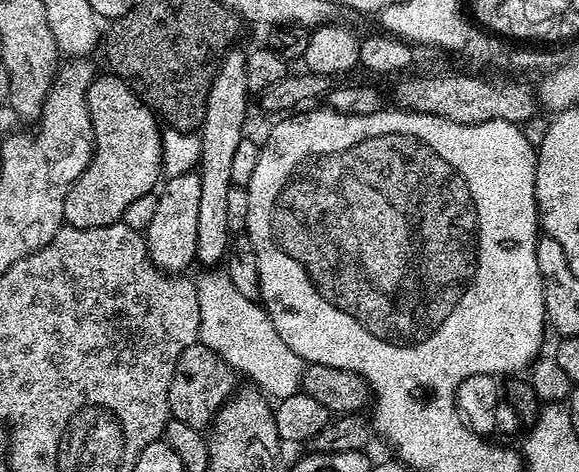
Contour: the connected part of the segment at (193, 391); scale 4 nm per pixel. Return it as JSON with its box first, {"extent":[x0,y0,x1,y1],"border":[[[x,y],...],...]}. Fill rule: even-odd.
{"extent":[168,343,236,430],"border":[[[201,343],[184,347],[184,351],[180,351],[180,359],[176,359],[176,371],[172,371],[172,387],[168,387],[171,418],[180,423],[188,423],[188,427],[205,430],[213,422],[222,404],[236,391],[234,380],[234,368],[220,359],[216,351]]]}

